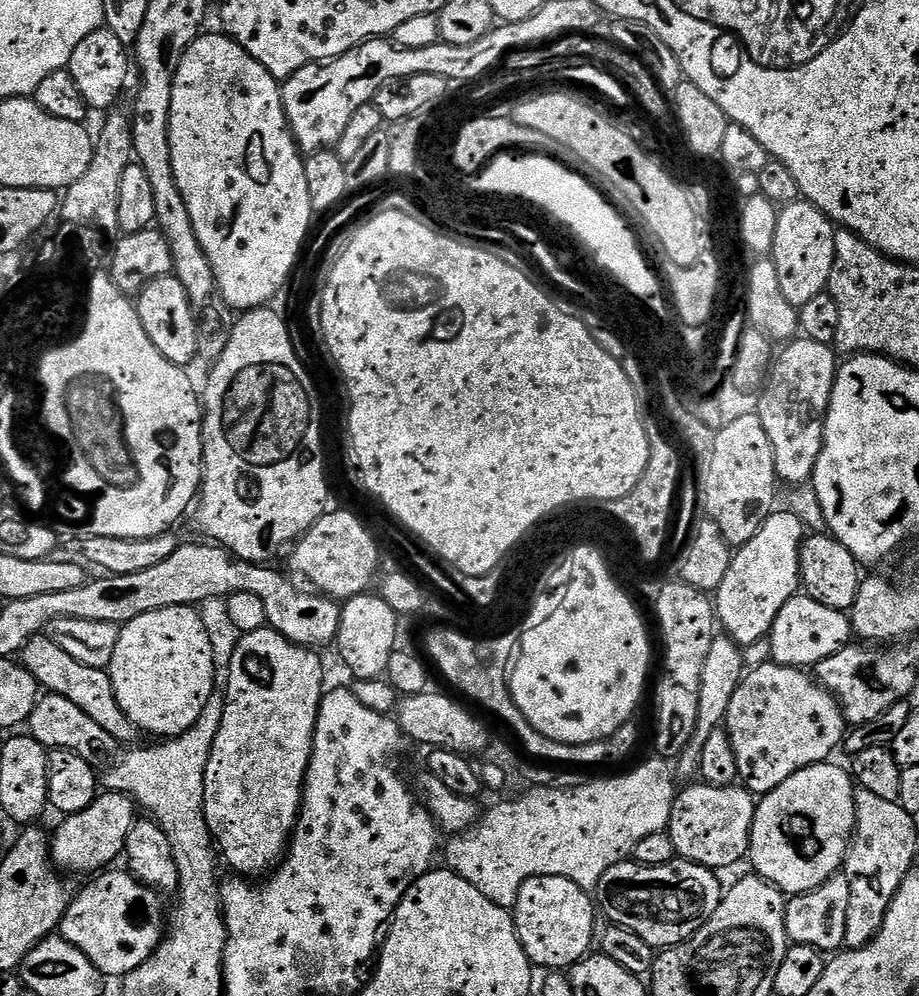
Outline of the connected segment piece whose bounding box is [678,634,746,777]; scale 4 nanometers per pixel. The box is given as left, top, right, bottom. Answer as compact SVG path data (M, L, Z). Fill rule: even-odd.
M717 635L710 646L710 654L706 654L706 662L702 666L702 682L698 690L698 718L690 742L678 757L679 775L681 772L684 776L695 777L699 773L702 746L705 744L706 738L710 738L710 734L714 734L714 730L725 723L730 702L733 700L734 692L745 673L744 654L740 645L736 644L729 636Z

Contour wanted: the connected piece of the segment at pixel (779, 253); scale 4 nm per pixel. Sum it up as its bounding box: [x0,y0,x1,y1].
[770,198,837,308]

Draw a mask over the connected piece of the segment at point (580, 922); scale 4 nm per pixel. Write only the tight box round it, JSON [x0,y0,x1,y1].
[516,876,598,970]

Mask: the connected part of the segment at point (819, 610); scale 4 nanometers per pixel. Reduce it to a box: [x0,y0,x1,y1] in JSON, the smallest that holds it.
[767,594,853,670]

